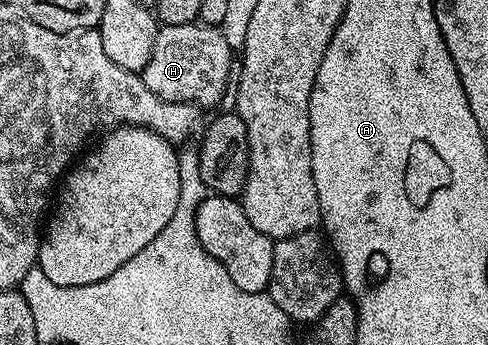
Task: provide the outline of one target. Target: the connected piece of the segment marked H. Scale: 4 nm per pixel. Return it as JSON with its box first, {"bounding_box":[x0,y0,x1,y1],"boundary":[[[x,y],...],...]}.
{"bounding_box":[142,21,232,109],"boundary":[[[196,21],[189,25],[160,26],[149,65],[142,71],[145,85],[165,101],[194,103],[200,109],[211,107],[223,95],[227,78],[232,78],[232,47],[218,27],[205,27]]]}

